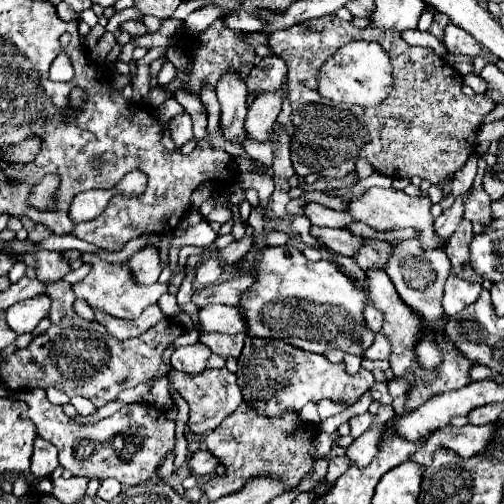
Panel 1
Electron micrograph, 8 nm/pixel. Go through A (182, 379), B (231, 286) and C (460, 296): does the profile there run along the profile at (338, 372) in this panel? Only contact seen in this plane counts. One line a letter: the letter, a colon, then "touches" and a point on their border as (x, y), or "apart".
A: touches (239, 387)
B: apart
C: apart

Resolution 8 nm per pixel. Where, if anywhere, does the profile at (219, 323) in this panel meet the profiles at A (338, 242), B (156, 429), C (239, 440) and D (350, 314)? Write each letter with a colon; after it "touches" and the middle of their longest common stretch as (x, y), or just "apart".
A: apart
B: apart
C: apart
D: touches (242, 318)

